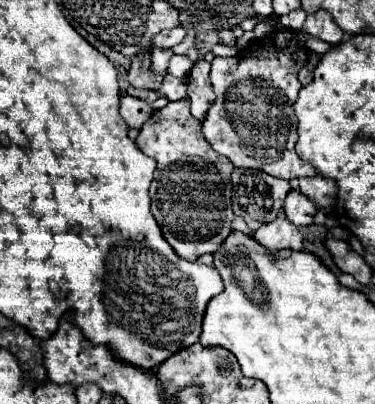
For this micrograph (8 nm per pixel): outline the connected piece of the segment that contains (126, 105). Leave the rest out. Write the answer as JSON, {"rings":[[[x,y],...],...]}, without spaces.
{"rings":[[[123,95],[121,97],[121,105],[119,105],[119,115],[123,117],[123,121],[129,125],[129,127],[135,127],[139,129],[149,117],[151,117],[153,109],[147,101],[141,101],[137,97],[131,97],[131,95]]]}

